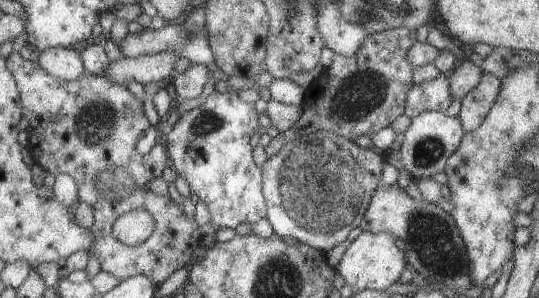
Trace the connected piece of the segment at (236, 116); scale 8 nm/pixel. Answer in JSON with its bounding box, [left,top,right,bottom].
[160,90,267,231]

